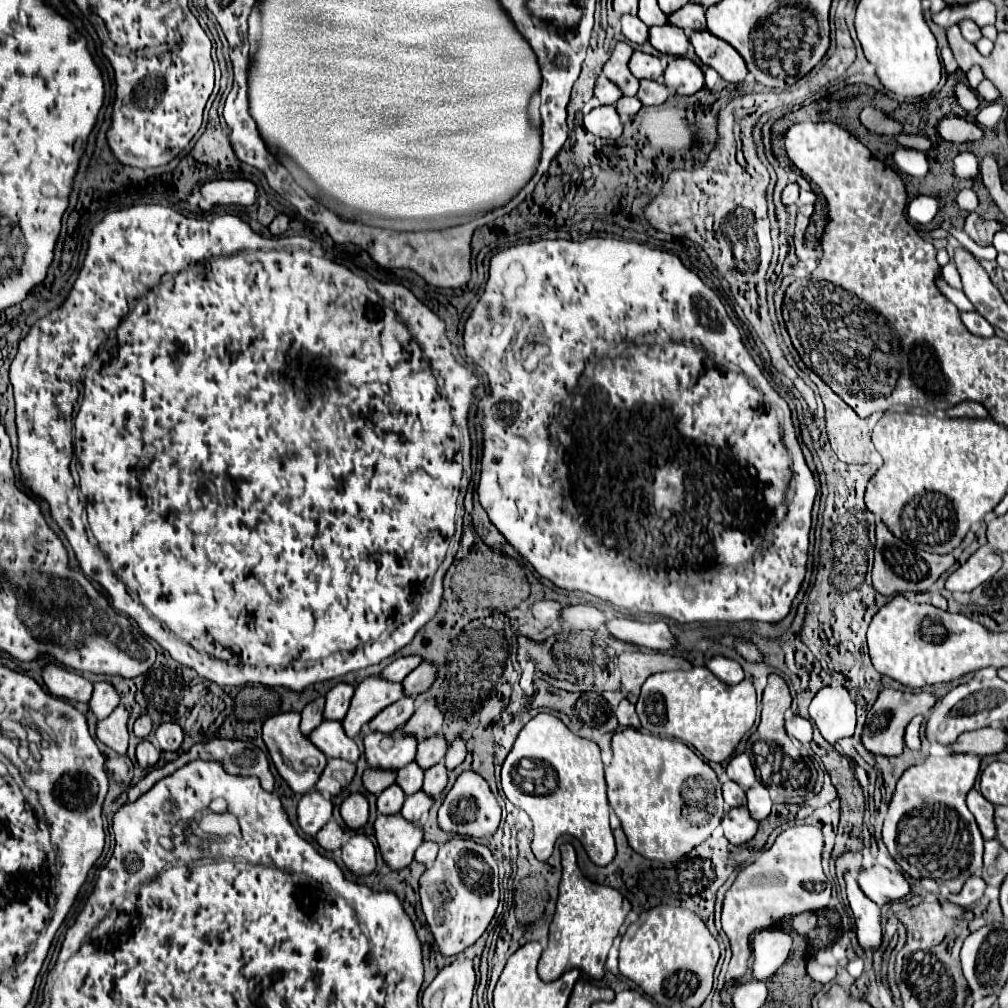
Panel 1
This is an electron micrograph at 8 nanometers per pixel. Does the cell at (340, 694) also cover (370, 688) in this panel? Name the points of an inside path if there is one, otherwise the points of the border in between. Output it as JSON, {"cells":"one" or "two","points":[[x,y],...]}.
{"cells":"two","points":[[341,722],[343,720],[343,717],[345,717],[347,711],[349,710],[351,699],[353,699],[353,695],[355,694],[355,686]]}

